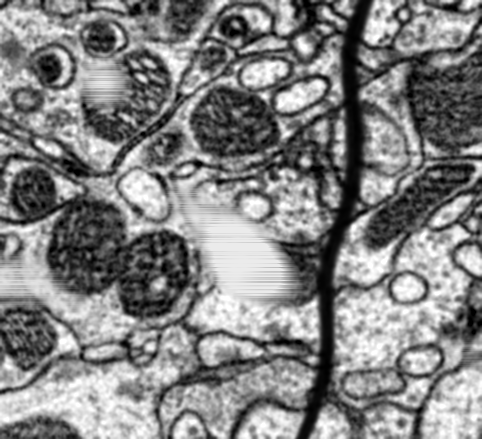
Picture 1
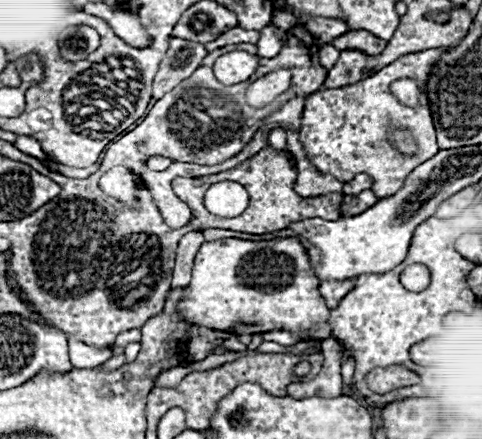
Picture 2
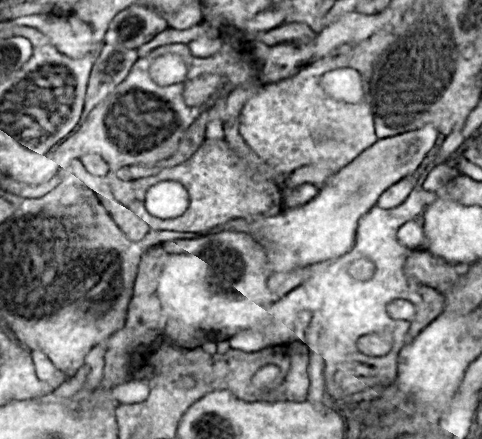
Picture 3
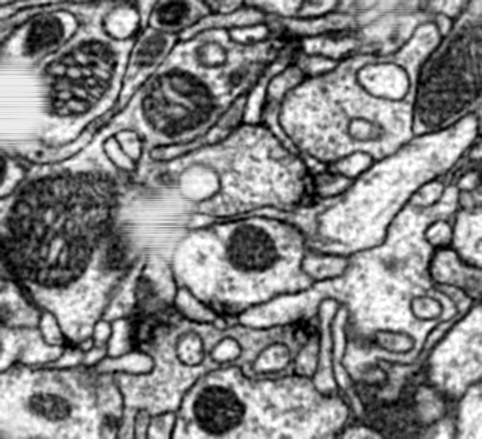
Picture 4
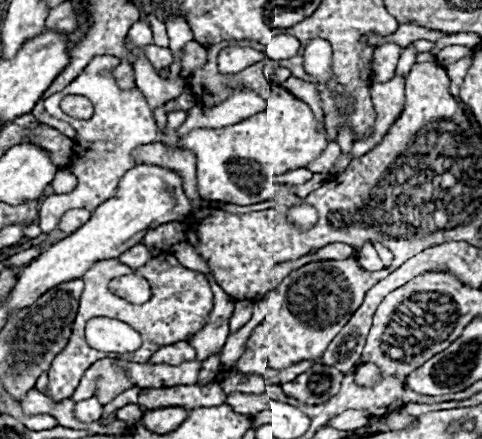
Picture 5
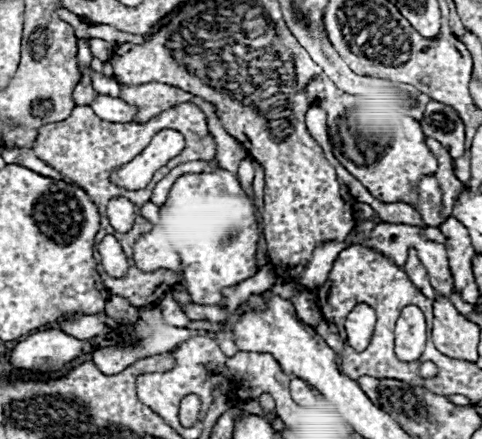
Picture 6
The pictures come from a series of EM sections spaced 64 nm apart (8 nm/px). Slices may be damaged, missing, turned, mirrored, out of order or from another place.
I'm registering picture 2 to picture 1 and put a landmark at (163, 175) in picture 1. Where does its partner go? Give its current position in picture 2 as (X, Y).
(140, 173)

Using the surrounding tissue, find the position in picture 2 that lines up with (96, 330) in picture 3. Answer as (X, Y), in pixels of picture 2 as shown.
(132, 315)

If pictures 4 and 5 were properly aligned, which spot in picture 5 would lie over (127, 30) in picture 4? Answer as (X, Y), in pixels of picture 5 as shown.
(365, 372)

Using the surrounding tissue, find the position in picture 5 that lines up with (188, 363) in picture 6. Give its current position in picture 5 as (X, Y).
(123, 112)

